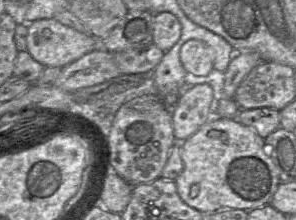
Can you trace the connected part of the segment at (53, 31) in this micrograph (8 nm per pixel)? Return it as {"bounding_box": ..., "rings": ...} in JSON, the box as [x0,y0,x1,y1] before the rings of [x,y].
{"bounding_box":[27,19,99,67],"rings":[[[56,19],[28,23],[27,51],[45,67],[65,67],[99,46],[92,35],[68,27]]]}

